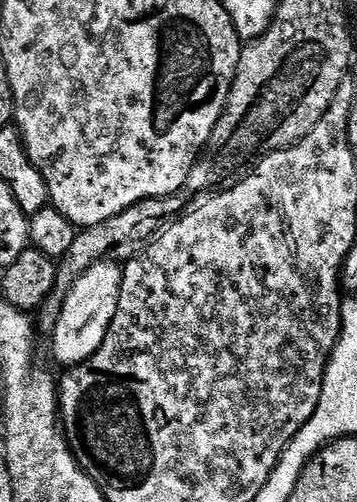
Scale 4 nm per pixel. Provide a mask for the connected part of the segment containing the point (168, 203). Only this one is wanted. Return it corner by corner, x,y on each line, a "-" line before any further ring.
174,195
170,198
152,197
151,200
143,200
133,205
127,211
121,212
109,220
104,220
103,223
96,224
95,227
81,229
77,234
75,242
71,245
70,250
58,262
56,287
53,288
52,294
48,296
48,299
42,305
39,316
43,320
49,321
49,323
56,322
61,314
63,303
71,286
86,270
96,262
101,261
105,256
108,256
111,248
129,238
138,227
147,224
148,221
157,221
165,218
166,215
173,217
179,212
182,212
184,210
182,199
183,197
179,195

